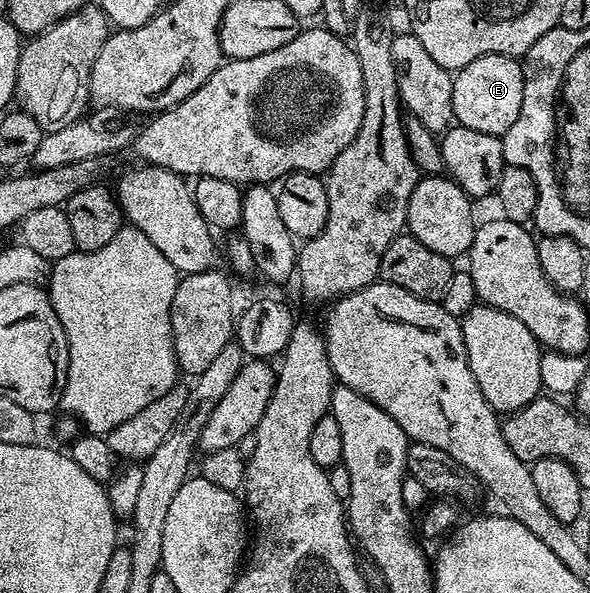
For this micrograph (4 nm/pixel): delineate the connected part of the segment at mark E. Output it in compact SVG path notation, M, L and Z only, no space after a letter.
M480 55L453 74L452 111L457 124L484 131L484 135L501 137L516 123L520 103L524 103L522 61L508 55Z

